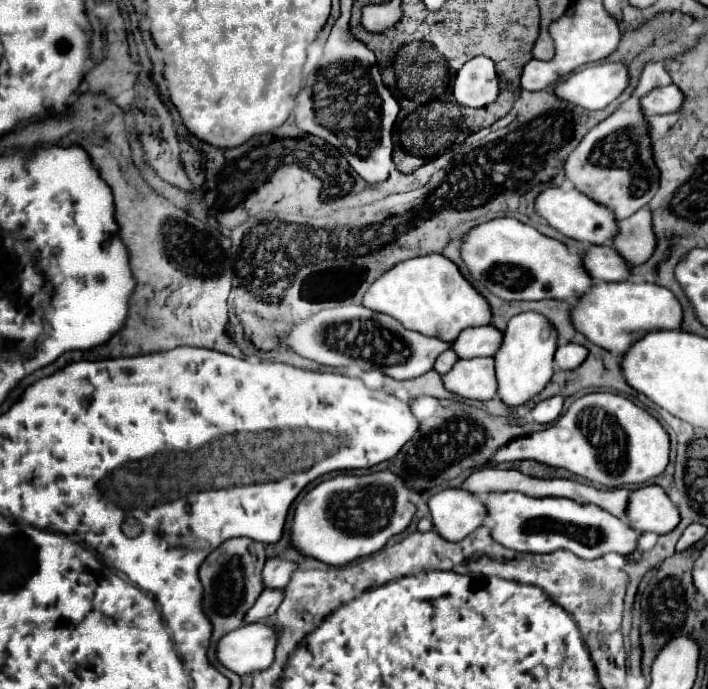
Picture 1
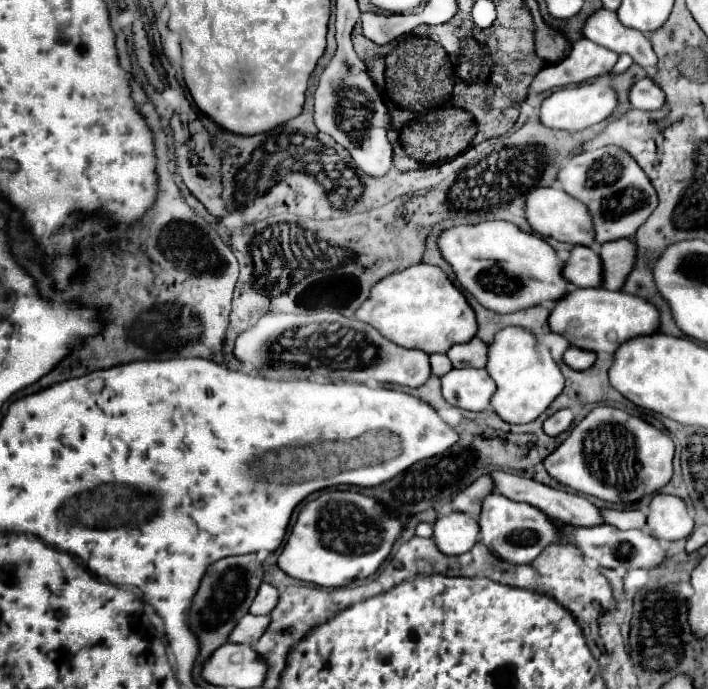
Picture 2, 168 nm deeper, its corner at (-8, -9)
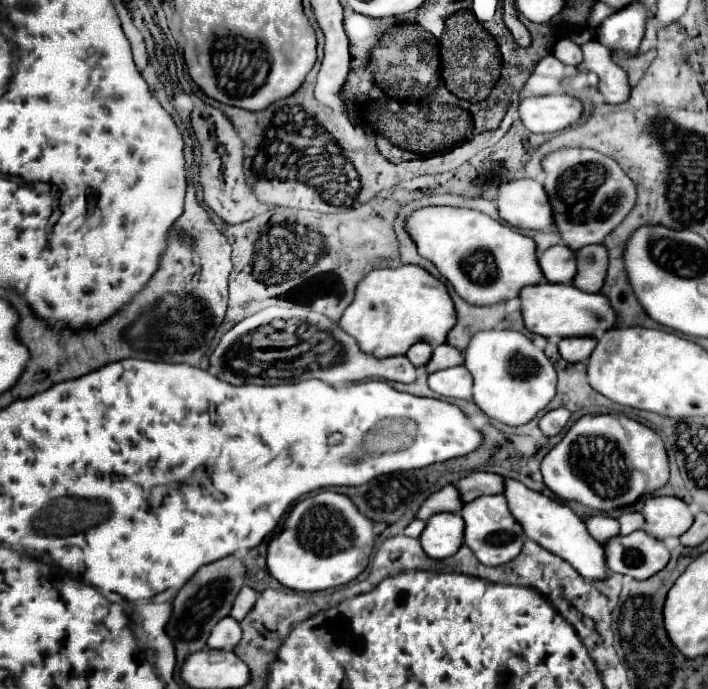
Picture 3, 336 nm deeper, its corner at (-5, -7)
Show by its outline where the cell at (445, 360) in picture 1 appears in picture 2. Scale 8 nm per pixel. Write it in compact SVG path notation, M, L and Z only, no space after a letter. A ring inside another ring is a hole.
M434 353L430 355L430 367L432 367L432 373L442 377L446 375L446 371L452 371L452 365L450 365L450 359L446 355L440 355L440 353Z

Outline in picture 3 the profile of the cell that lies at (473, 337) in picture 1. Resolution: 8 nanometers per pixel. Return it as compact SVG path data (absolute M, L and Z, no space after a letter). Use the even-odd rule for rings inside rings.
M443 343L443 345L439 345L439 347L433 351L429 363L425 365L425 371L427 371L427 373L435 373L435 371L439 371L439 369L455 367L455 365L461 365L461 363L463 363L461 351L455 349L455 347L451 347L451 345L447 345L447 343Z

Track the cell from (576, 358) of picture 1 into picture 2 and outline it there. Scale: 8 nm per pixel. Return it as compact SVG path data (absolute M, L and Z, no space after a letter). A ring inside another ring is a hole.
M570 347L566 353L564 353L564 363L576 371L584 371L584 369L590 369L590 365L594 365L596 361L596 355L592 351L586 351L586 349L578 349L578 347Z

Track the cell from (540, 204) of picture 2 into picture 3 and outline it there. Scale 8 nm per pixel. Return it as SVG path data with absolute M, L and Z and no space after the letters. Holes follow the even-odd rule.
M535 179L503 181L497 189L497 211L503 221L521 229L551 229L553 213L543 185Z

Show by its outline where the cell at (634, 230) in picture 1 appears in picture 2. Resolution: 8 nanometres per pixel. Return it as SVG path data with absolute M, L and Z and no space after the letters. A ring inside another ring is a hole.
M624 237L618 241L608 241L600 247L600 257L604 263L604 289L622 289L626 283L626 273L634 269L634 239Z

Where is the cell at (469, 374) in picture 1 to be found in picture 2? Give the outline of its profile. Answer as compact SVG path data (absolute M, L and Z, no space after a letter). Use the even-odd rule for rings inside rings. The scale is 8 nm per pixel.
M452 369L442 377L442 395L460 409L486 411L490 409L490 397L494 395L494 381L486 369Z

